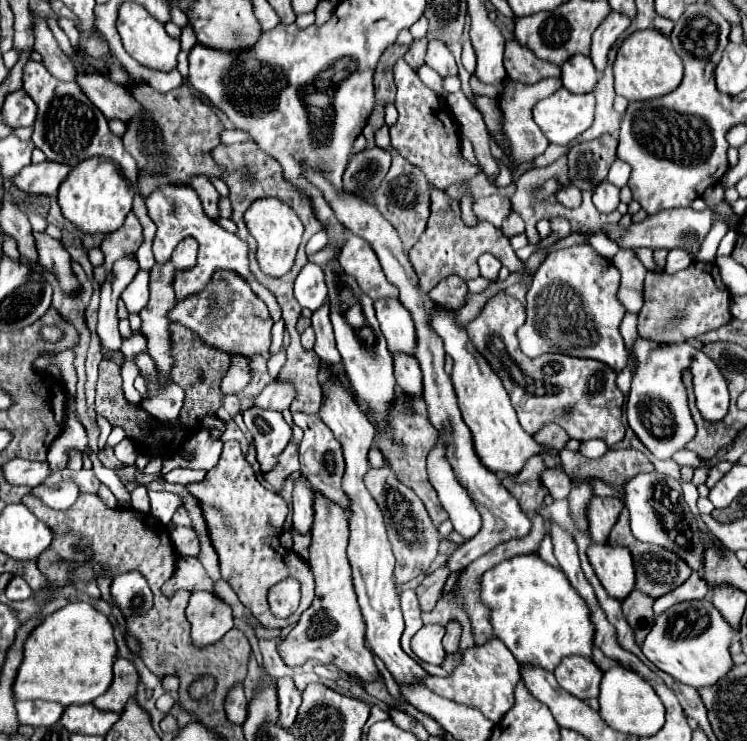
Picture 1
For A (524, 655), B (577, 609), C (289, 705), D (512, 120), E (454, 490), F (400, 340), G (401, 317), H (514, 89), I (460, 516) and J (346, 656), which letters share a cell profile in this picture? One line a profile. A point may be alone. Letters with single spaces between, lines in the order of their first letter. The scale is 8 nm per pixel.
A B
C
D H
E I
F G
J

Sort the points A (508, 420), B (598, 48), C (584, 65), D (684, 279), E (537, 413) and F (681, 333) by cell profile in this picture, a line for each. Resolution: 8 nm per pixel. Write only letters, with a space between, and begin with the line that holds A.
A
B
C
D F
E

